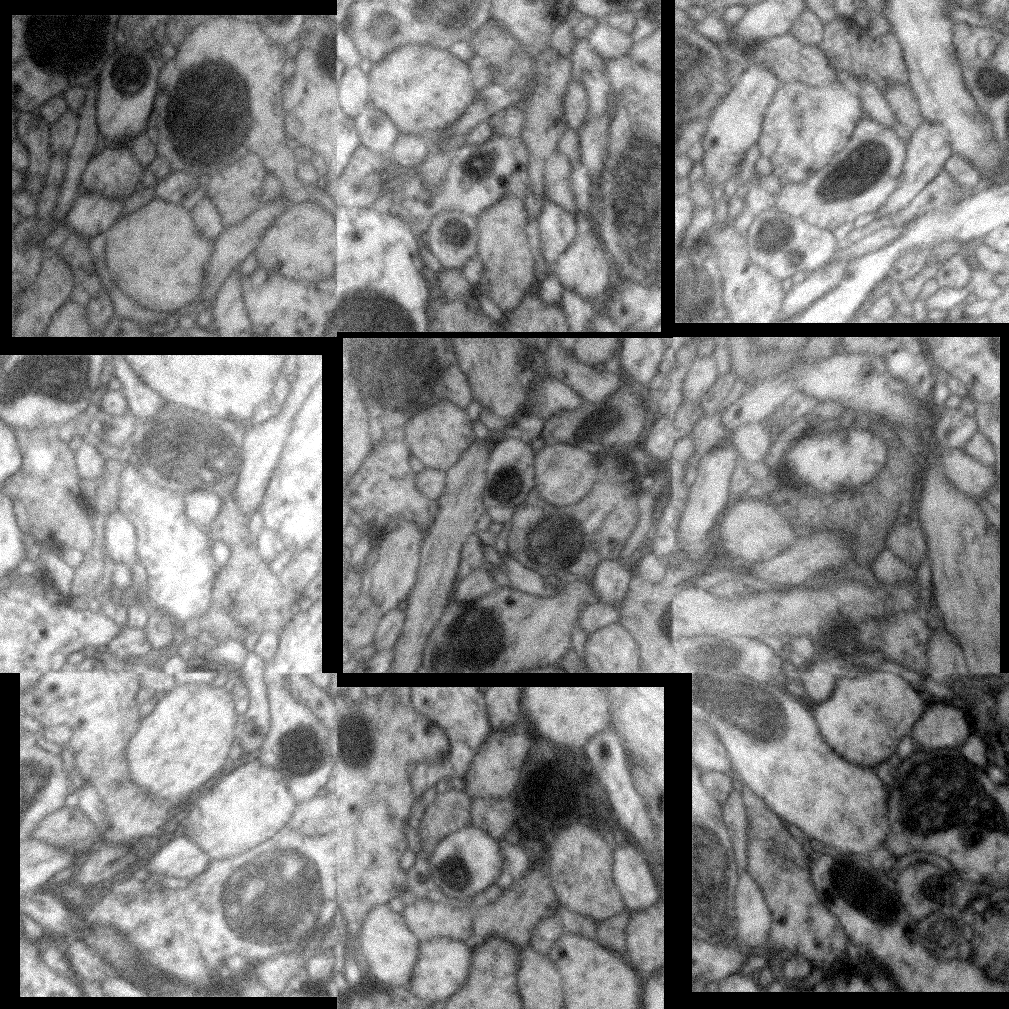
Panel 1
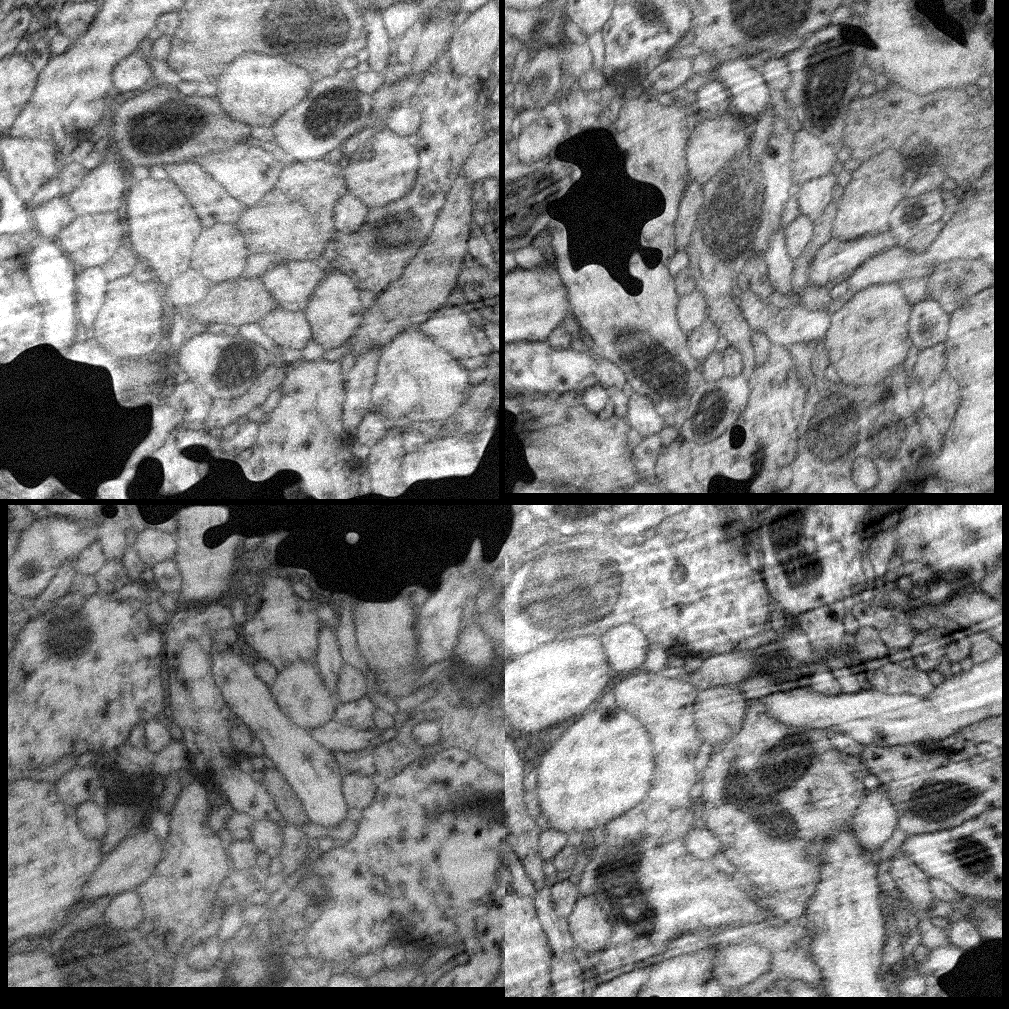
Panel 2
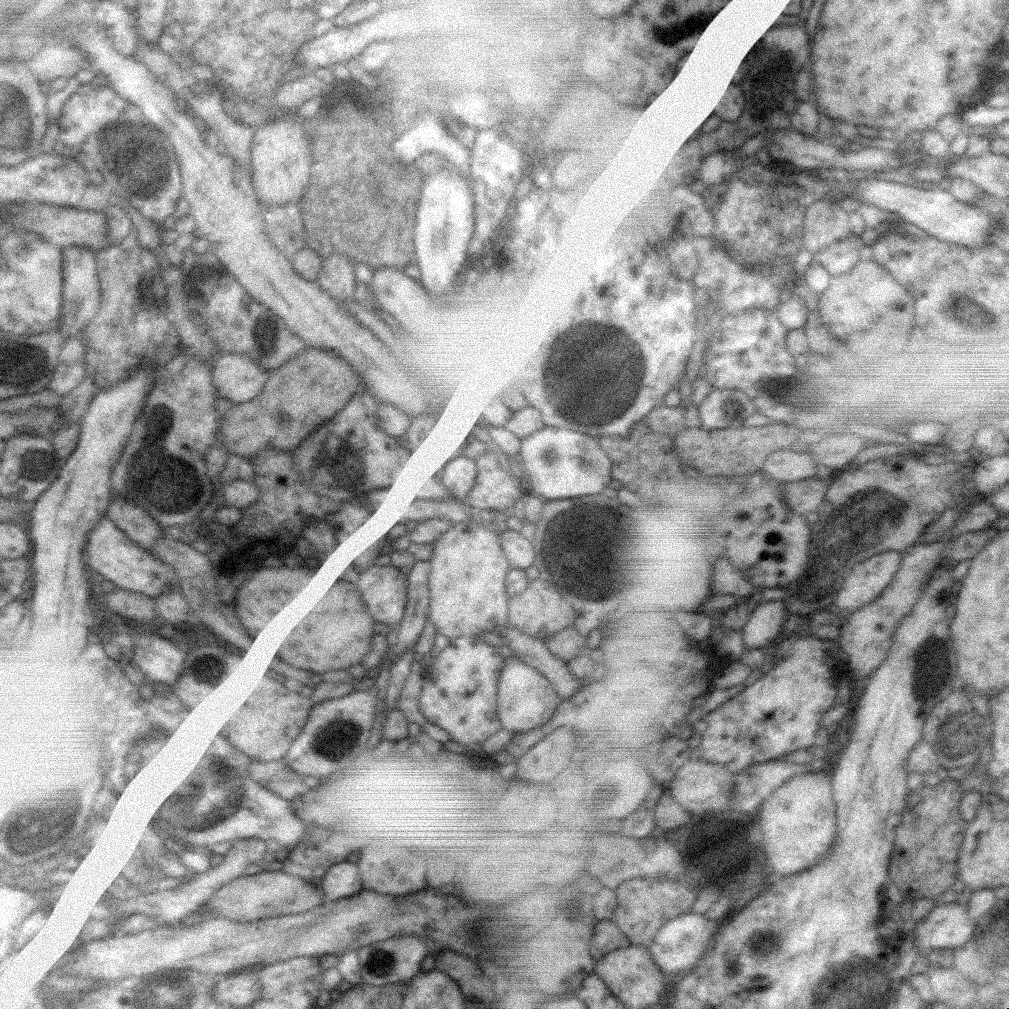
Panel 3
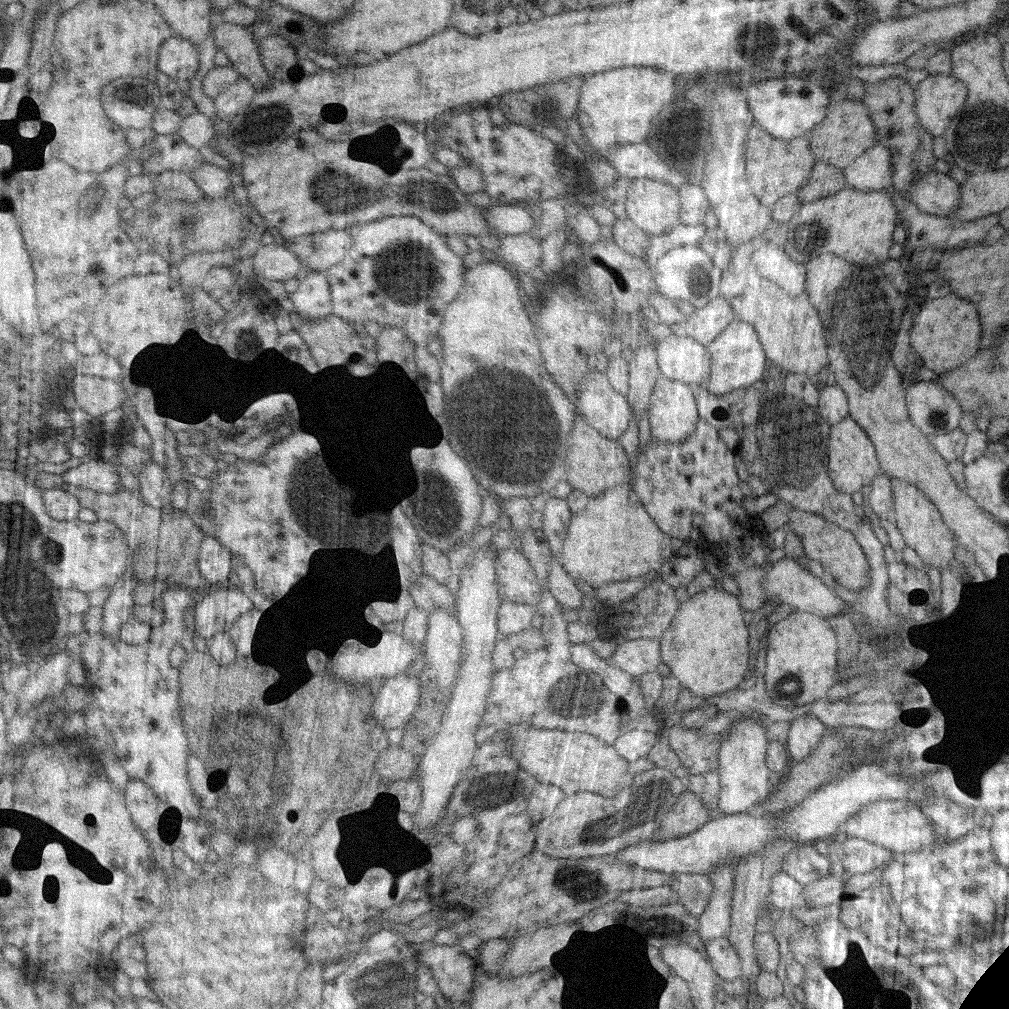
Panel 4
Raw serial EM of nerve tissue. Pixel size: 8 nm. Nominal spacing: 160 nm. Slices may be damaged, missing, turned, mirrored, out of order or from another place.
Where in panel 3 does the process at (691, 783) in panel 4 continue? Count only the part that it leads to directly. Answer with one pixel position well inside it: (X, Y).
(195, 574)

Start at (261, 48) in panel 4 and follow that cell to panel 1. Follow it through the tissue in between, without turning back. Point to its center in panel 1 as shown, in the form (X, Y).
(778, 864)

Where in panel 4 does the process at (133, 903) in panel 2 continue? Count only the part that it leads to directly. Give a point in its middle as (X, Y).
(62, 503)

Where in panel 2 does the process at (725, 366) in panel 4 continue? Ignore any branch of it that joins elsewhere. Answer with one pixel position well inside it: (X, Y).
(291, 283)

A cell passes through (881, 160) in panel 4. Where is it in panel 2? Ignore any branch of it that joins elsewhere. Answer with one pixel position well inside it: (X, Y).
(50, 218)

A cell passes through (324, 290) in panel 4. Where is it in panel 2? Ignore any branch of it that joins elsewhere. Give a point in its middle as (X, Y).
(815, 196)

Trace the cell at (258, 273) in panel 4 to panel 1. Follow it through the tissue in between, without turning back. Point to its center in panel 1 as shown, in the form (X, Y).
(556, 174)

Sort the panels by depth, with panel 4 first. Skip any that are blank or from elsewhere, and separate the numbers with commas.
4, 3, 1, 2

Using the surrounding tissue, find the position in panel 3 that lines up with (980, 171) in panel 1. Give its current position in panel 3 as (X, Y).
(71, 472)

